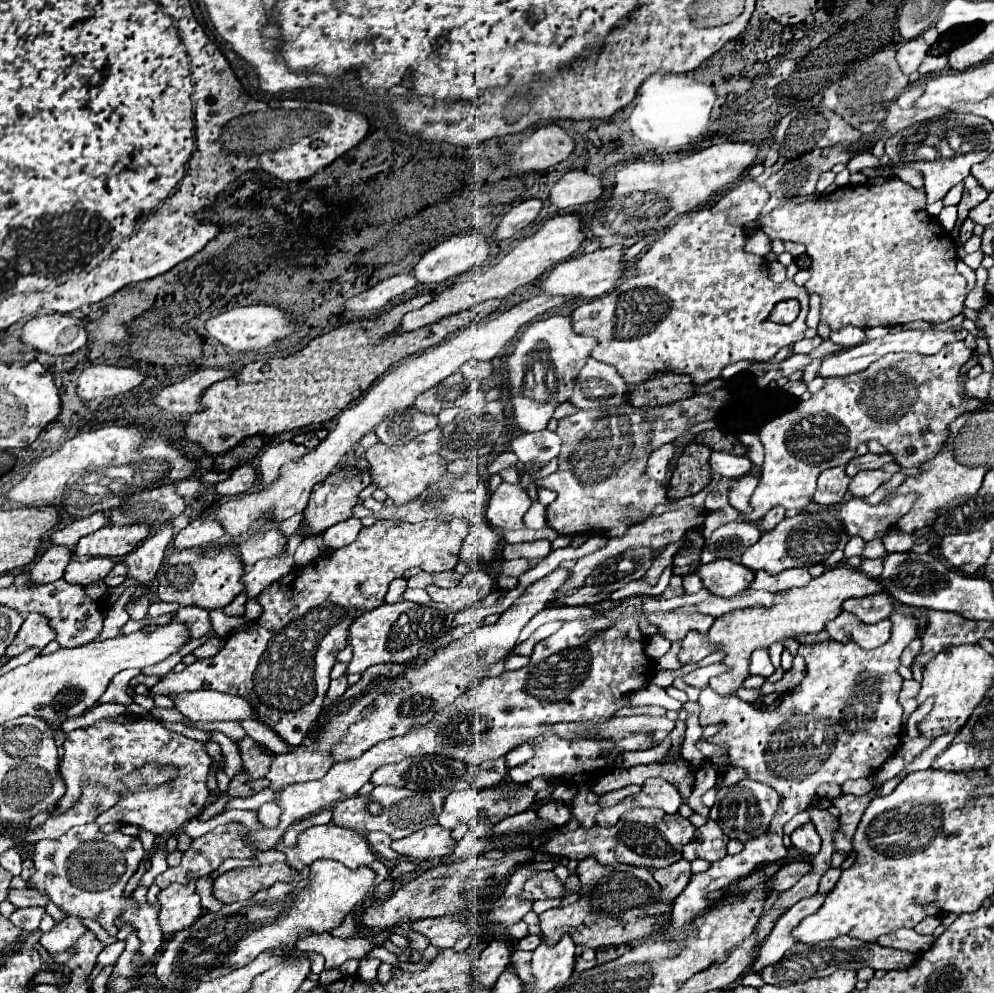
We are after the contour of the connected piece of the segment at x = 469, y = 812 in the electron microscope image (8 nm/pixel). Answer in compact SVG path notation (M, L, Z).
M506 778L506 786L500 782L500 784L496 784L492 788L484 788L484 790L470 788L470 790L452 790L452 792L448 792L446 798L444 798L444 804L442 804L442 812L438 816L438 824L452 830L454 826L468 824L470 820L474 820L478 816L484 816L492 824L496 824L496 822L500 822L508 816L514 816L518 812L524 812L532 806L536 806L536 792L532 792L526 784L518 784L510 778Z

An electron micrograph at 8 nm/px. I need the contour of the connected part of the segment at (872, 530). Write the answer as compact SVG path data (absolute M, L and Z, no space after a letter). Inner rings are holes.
M898 496L888 504L870 506L860 498L852 498L838 508L838 520L846 534L862 536L866 542L882 538L888 528L910 510L914 496Z

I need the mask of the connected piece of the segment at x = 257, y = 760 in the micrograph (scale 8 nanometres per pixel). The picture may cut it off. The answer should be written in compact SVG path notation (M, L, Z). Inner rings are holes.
M244 738L240 742L240 756L242 756L244 770L250 772L252 778L262 778L266 774L266 768L270 768L276 754L266 750L266 746L254 742L252 738Z

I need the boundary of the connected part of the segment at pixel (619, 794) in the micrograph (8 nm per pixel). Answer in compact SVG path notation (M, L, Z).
M626 786L622 790L614 790L614 792L608 792L608 794L600 796L600 802L602 802L602 806L612 806L612 804L622 802L630 794L636 794L638 790L640 790L640 786Z

